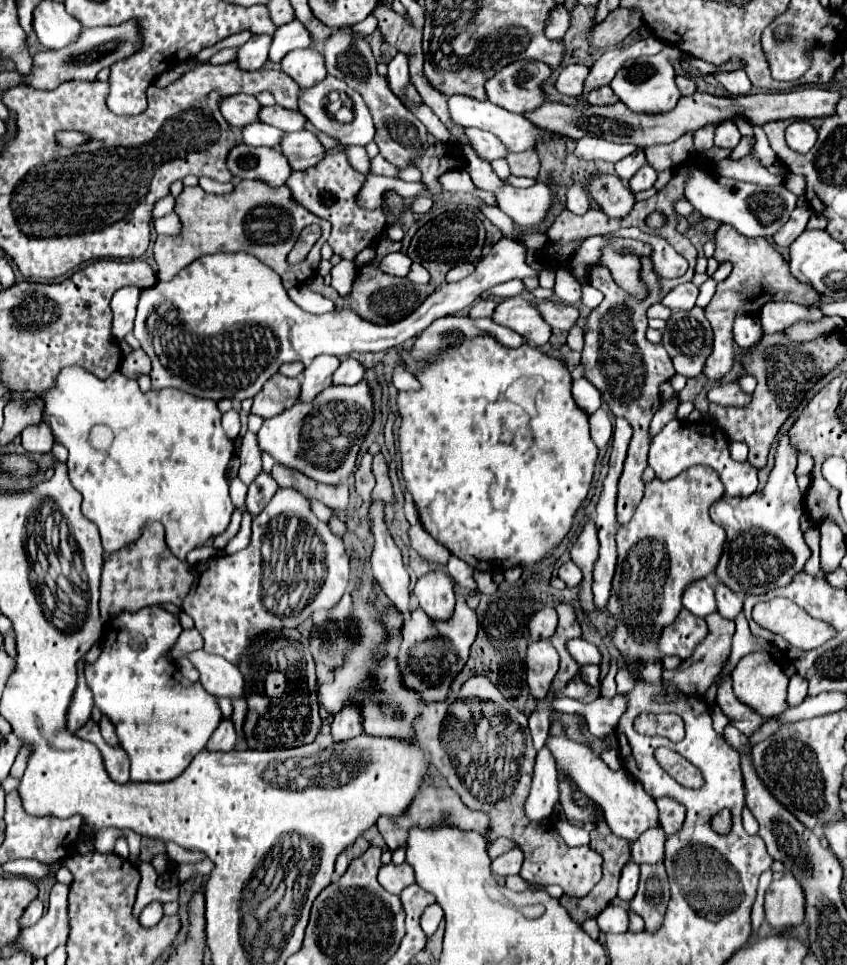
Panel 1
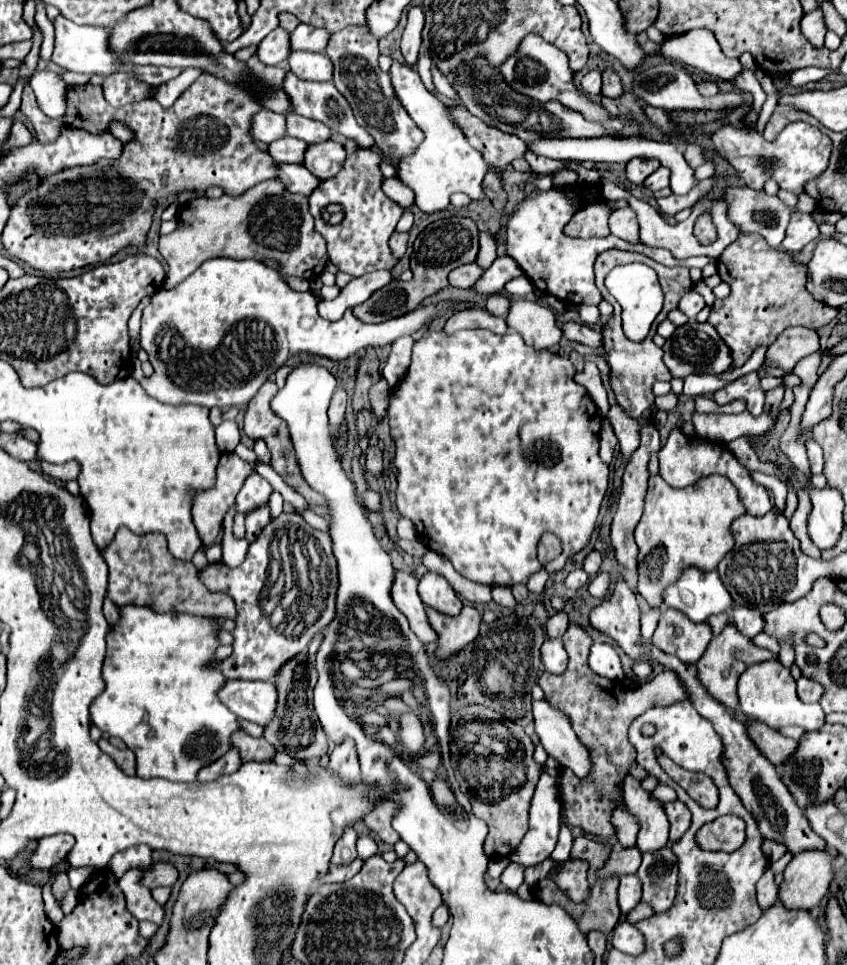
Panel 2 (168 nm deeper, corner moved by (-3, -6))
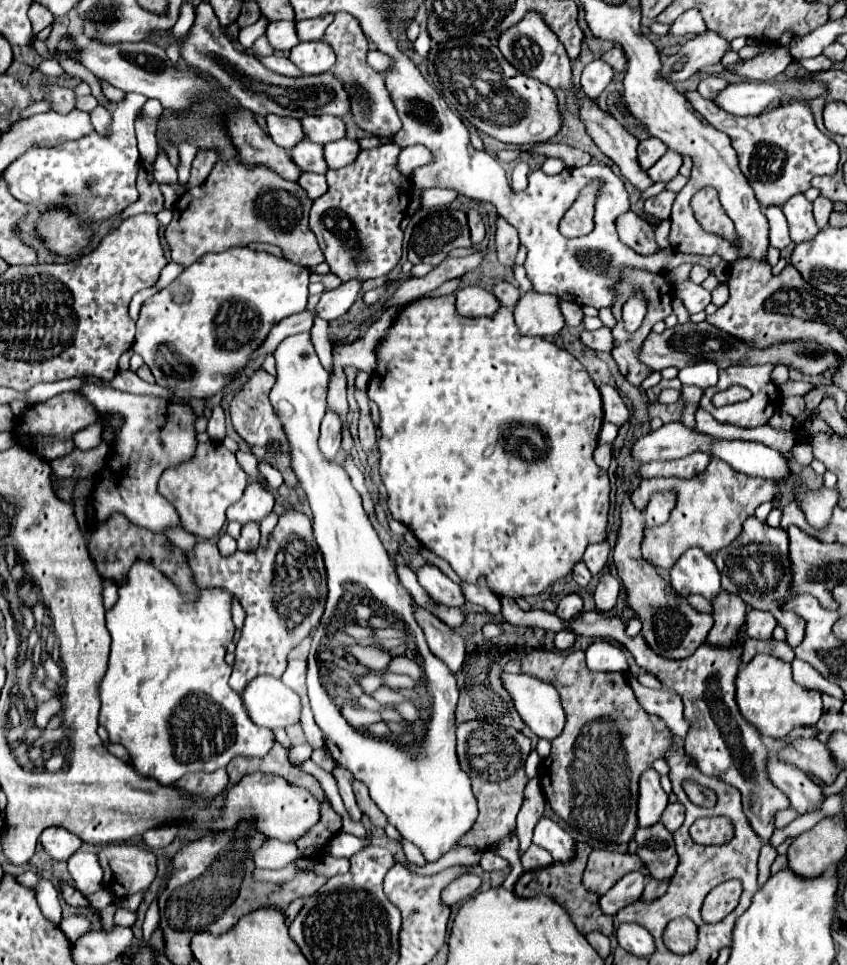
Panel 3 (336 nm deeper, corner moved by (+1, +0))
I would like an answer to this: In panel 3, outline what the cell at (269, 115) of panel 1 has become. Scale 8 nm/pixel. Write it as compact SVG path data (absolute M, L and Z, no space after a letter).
M316 115L316 117L302 117L300 123L304 125L304 135L314 143L330 143L344 137L344 121L332 115Z

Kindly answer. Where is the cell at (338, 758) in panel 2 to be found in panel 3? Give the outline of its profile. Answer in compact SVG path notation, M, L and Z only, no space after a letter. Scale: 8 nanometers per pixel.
M336 765L336 769L332 769L332 775L334 775L336 783L338 783L338 791L342 795L342 801L346 805L350 817L360 821L362 813L360 813L360 809L356 805L356 799L354 799L354 793L352 793L352 779L354 779L352 773L348 773L348 769L344 769L342 765Z

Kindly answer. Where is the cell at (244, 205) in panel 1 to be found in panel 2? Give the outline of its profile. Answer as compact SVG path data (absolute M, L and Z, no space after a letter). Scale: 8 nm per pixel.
M268 179L264 183L258 183L244 191L238 197L222 195L218 199L208 199L208 197L196 197L190 203L186 203L178 213L178 227L170 235L160 237L160 253L164 261L168 263L168 275L164 281L166 289L176 287L182 283L188 275L192 275L206 259L214 257L232 257L232 259L276 259L282 263L280 275L296 275L302 279L318 279L328 263L326 255L326 243L324 237L316 233L312 215L308 211L308 197L304 195L294 195L290 193L280 181Z

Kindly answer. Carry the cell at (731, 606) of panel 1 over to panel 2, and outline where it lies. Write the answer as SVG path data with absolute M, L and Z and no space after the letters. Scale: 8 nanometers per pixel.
M738 607L738 609L734 611L732 621L736 623L738 631L740 631L742 635L746 635L748 639L754 639L758 633L762 633L762 631L764 631L764 625L766 625L764 619L762 619L762 615L760 615L758 611L748 611L748 609L744 609L744 607Z

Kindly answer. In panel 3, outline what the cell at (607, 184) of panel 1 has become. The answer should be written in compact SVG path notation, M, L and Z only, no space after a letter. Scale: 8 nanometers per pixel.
M634 211L622 213L616 219L616 229L618 229L620 241L630 245L636 253L648 255L658 249L658 245L654 241L654 229L642 217L638 217Z

